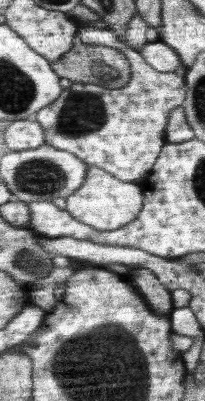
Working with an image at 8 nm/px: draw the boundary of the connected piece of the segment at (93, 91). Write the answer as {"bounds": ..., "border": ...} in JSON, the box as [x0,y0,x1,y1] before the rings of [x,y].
{"bounds":[33,26,185,182],"border":[[[82,26],[77,36],[84,44],[102,44],[120,50],[131,63],[130,82],[122,88],[111,89],[98,84],[73,83],[33,119],[44,130],[46,145],[70,152],[122,182],[142,180],[167,143],[168,118],[185,100],[185,78],[174,71],[156,70],[142,58],[138,50],[122,43],[120,37],[110,29]]]}

